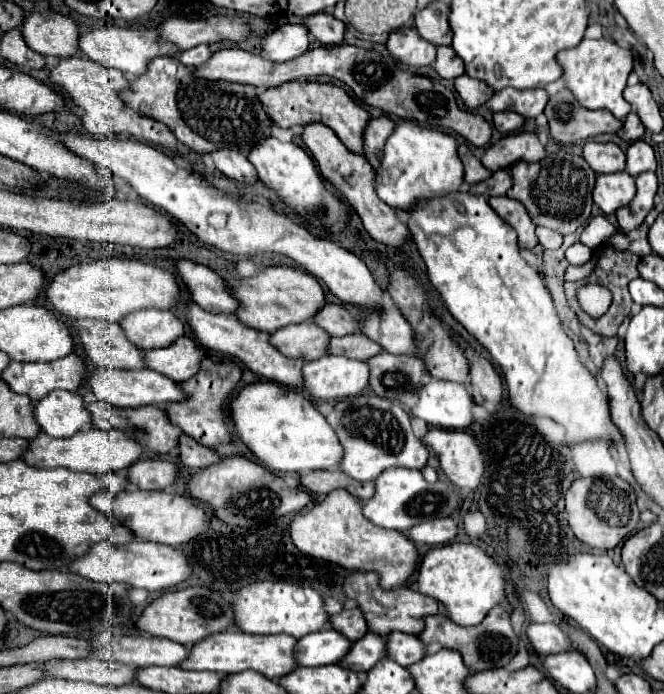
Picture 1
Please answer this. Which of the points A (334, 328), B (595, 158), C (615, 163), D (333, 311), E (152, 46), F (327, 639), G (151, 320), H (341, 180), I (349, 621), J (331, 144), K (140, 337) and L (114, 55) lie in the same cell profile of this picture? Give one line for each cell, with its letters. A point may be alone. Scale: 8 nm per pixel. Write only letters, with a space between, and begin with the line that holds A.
A D
B C
E L
F
G K
H J
I

